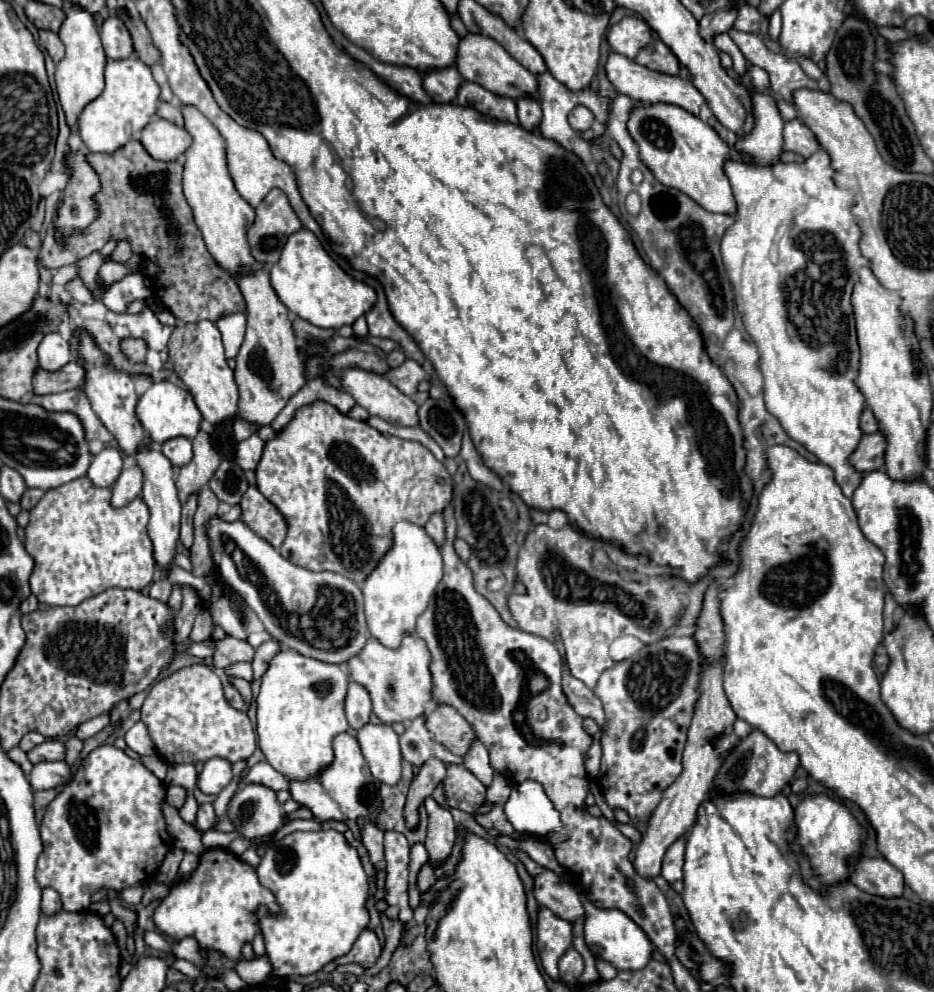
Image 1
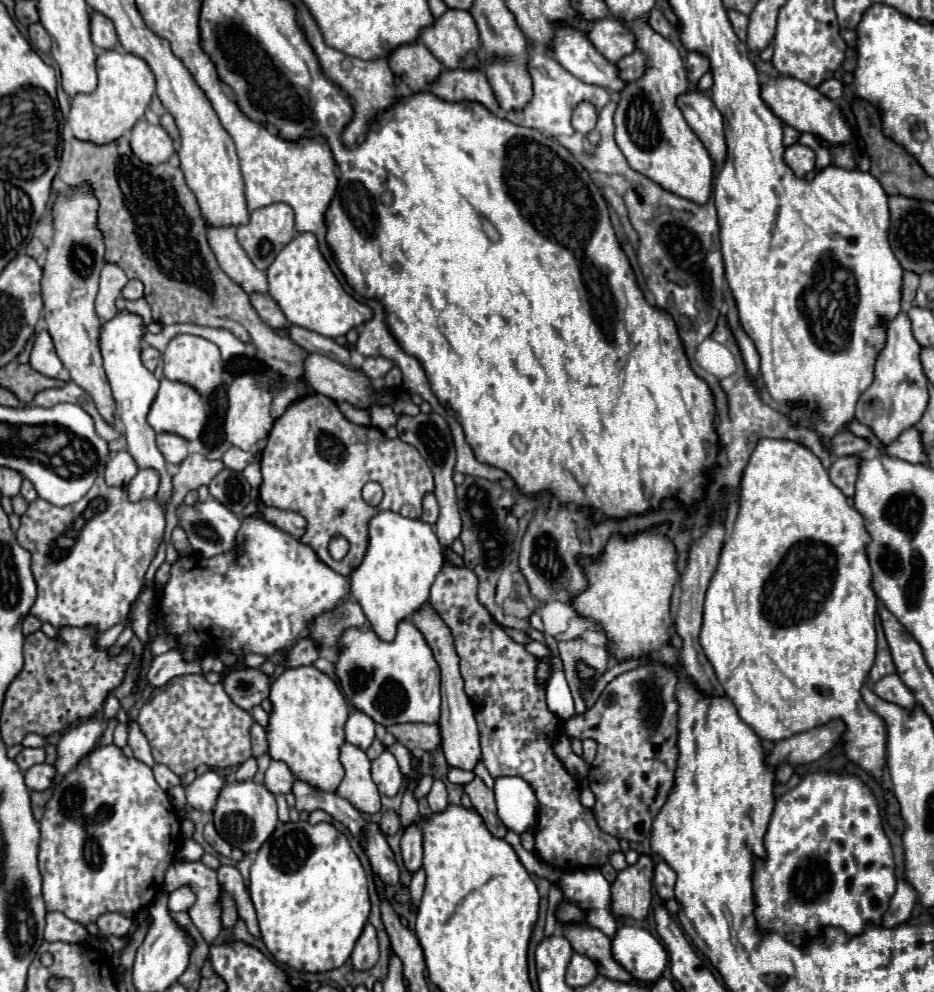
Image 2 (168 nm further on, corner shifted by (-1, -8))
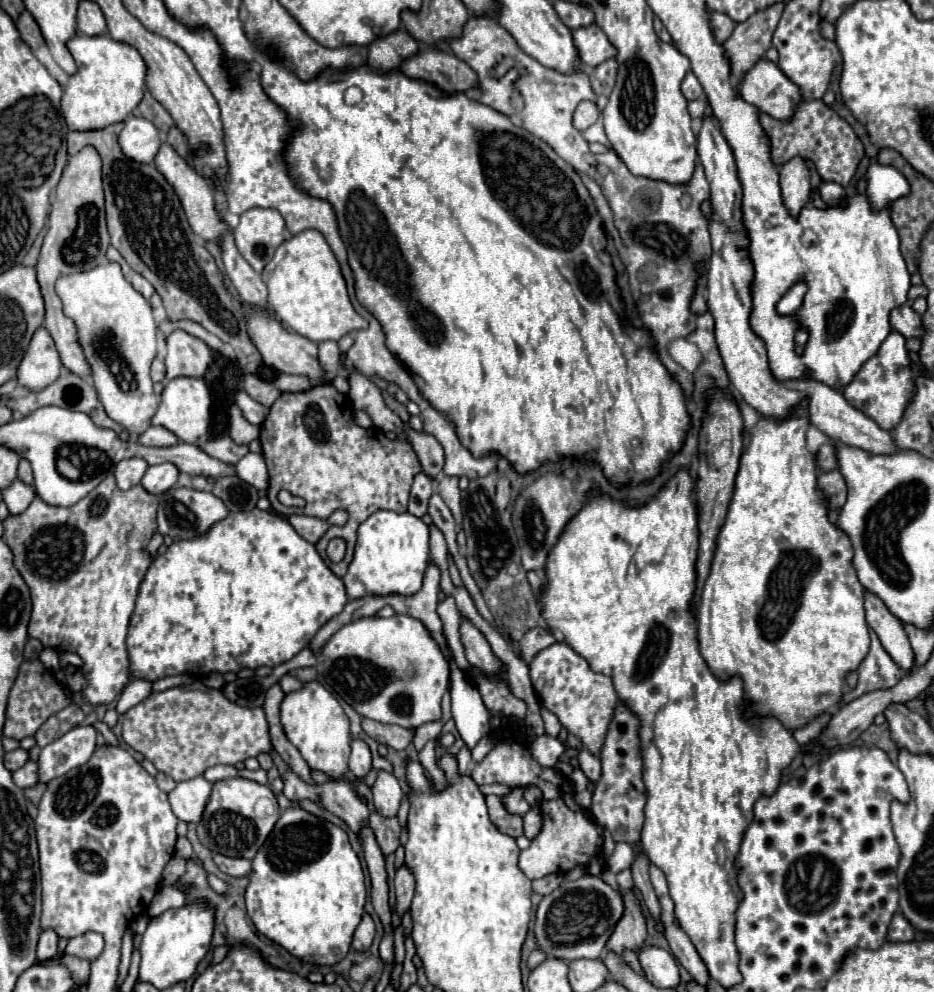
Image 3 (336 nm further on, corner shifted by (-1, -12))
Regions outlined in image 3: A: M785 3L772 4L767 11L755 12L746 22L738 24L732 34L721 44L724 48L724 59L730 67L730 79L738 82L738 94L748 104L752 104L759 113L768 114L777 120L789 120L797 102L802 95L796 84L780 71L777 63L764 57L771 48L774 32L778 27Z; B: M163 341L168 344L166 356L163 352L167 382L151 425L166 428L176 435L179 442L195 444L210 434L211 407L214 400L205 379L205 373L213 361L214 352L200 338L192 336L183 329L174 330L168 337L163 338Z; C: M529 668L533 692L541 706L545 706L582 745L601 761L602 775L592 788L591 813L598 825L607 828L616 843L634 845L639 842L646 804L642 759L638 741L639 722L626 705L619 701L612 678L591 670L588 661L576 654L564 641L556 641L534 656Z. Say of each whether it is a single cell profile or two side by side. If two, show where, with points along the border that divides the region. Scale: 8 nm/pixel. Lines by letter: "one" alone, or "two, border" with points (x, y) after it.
A: two, border (763, 57), (760, 57), (740, 77), (738, 82)
B: two, border (204, 377), (180, 375), (172, 377), (167, 381)
C: two, border (619, 701), (615, 705), (608, 724), (599, 756)

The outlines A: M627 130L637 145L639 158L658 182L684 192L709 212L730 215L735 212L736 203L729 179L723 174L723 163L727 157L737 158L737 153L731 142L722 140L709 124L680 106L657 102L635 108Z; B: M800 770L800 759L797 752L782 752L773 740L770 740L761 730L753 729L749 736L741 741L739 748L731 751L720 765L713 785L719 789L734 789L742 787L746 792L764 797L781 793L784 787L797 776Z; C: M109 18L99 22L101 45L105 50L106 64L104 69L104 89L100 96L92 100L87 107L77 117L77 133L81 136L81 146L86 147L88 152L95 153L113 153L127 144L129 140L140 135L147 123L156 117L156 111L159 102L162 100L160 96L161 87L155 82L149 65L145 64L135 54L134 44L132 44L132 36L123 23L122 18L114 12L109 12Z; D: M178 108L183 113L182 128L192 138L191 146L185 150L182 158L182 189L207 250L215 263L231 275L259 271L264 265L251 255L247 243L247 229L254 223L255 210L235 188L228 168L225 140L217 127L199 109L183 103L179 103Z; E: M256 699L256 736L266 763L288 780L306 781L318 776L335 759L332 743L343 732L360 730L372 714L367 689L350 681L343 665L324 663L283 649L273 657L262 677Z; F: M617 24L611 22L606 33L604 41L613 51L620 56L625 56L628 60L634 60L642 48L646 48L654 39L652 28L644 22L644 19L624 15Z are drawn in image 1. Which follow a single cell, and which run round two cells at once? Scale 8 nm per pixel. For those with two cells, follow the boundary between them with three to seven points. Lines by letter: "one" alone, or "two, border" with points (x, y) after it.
A: one
B: one
C: two, border (134, 55), (118, 59), (106, 57)
D: one
E: two, border (350, 681), (343, 702), (344, 715), (350, 730)
F: one

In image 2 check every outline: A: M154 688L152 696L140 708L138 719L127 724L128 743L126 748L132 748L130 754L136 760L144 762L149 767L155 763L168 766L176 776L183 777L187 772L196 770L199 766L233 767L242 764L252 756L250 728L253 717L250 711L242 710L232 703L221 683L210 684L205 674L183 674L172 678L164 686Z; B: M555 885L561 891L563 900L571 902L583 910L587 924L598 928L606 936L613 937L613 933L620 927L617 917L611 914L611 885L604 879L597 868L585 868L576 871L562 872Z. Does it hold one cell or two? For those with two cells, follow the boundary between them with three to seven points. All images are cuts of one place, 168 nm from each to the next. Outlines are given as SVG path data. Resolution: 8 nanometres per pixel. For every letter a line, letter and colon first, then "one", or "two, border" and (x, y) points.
A: two, border (137, 720), (139, 728), (149, 743), (155, 762)
B: one

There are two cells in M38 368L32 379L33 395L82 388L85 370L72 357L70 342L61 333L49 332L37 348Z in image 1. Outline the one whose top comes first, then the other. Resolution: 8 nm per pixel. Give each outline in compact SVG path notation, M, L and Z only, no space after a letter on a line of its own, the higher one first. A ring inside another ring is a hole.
M49 332L37 348L38 367L48 372L56 372L72 361L70 342L61 333Z
M73 359L56 372L48 372L38 367L32 379L33 395L46 395L72 388L82 388L85 370Z

